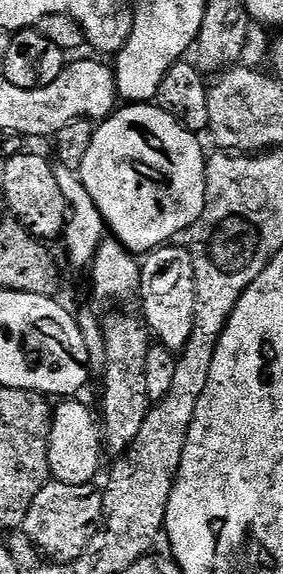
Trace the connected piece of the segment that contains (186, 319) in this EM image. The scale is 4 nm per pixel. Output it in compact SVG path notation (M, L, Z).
M161 247L151 254L148 260L152 261L143 262L140 271L138 302L140 301L141 307L144 308L142 318L151 329L151 336L170 350L184 351L189 348L192 332L196 326L196 261L186 250L172 248Z

